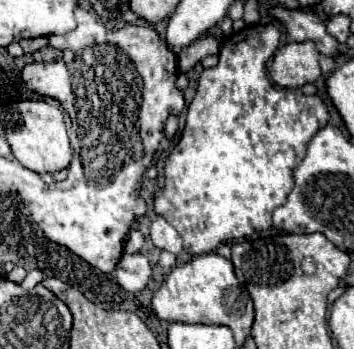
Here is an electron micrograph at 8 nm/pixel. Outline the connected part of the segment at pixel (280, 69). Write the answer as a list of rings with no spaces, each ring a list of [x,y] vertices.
[[[312,40],[300,44],[290,42],[274,54],[270,76],[282,88],[300,88],[320,78],[322,72],[318,66],[318,58],[320,52],[316,50],[316,44]]]

